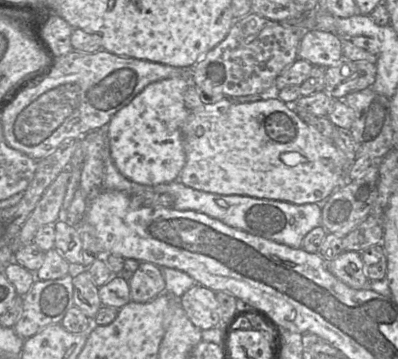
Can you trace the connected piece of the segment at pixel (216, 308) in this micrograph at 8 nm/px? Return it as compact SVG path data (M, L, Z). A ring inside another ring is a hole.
M195 284L179 298L179 303L189 320L200 330L222 325L220 304L211 289Z

